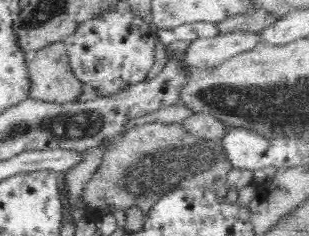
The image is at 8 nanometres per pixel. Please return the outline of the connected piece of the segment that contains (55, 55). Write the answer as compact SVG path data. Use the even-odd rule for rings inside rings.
M65 41L53 42L27 56L32 98L49 103L75 102L82 86L69 68Z

